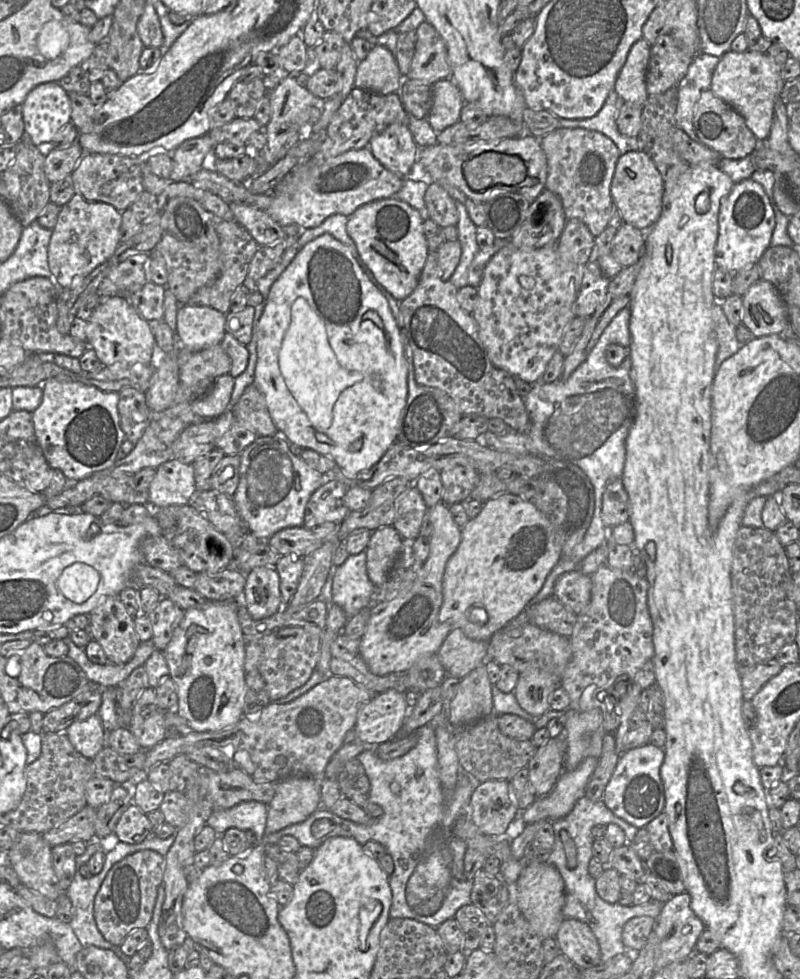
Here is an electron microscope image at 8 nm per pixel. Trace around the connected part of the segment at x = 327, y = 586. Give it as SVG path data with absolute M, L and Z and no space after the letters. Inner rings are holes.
M362 551L355 555L349 555L345 562L336 567L333 565L326 579L320 596L316 600L330 603L333 601L335 605L342 608L350 619L356 615L362 608L373 603L373 594L375 585L370 581L366 568L366 551Z

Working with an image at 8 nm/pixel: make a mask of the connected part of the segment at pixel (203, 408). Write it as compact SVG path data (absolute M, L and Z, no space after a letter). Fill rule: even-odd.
M229 373L217 378L204 396L191 402L194 413L202 419L215 419L226 412L231 407L234 380Z

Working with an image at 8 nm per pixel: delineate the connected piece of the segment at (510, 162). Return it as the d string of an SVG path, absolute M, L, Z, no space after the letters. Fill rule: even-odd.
M485 151L466 162L463 173L469 187L474 191L481 191L494 185L515 185L520 183L526 176L526 166L517 155Z

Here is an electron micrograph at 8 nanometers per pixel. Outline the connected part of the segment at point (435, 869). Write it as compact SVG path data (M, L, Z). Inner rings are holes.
M426 724L412 734L417 735L417 744L401 757L385 761L378 758L374 750L364 750L356 757L362 763L365 769L364 774L370 781L368 800L383 809L382 816L372 820L371 823L357 824L335 815L329 809L319 808L303 822L287 826L266 836L267 804L259 801L244 801L228 809L214 809L207 820L207 825L212 827L218 835L222 835L229 828L251 830L255 833L257 844L262 845L277 844L285 835L295 837L302 846L308 846L314 850L327 839L336 836L353 838L361 845L369 841L379 842L386 848L395 865L393 873L389 876L392 891L390 918L414 919L437 928L447 919L453 918L459 908L471 903L473 879L467 878L464 873L464 856L468 846L464 840L456 836L454 826L461 816L471 814L471 796L481 782L463 770L459 763L456 789L452 801L447 801L442 792L438 773L437 744L433 726Z

